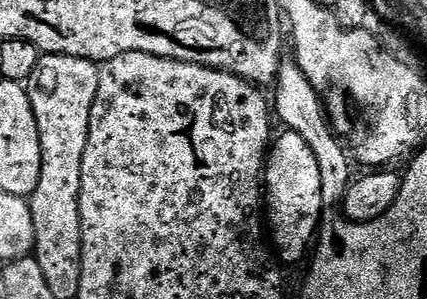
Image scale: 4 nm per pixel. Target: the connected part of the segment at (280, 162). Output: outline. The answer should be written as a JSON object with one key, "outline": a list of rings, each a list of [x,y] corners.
{"outline":[[[289,130],[283,133],[279,140],[277,137],[271,143],[266,157],[264,208],[268,213],[269,227],[270,224],[274,227],[272,244],[276,249],[277,259],[286,265],[298,264],[302,259],[307,259],[308,249],[315,243],[320,231],[324,209],[320,194],[320,166],[316,166],[316,154],[312,154],[308,142],[304,142],[300,134]]]}

